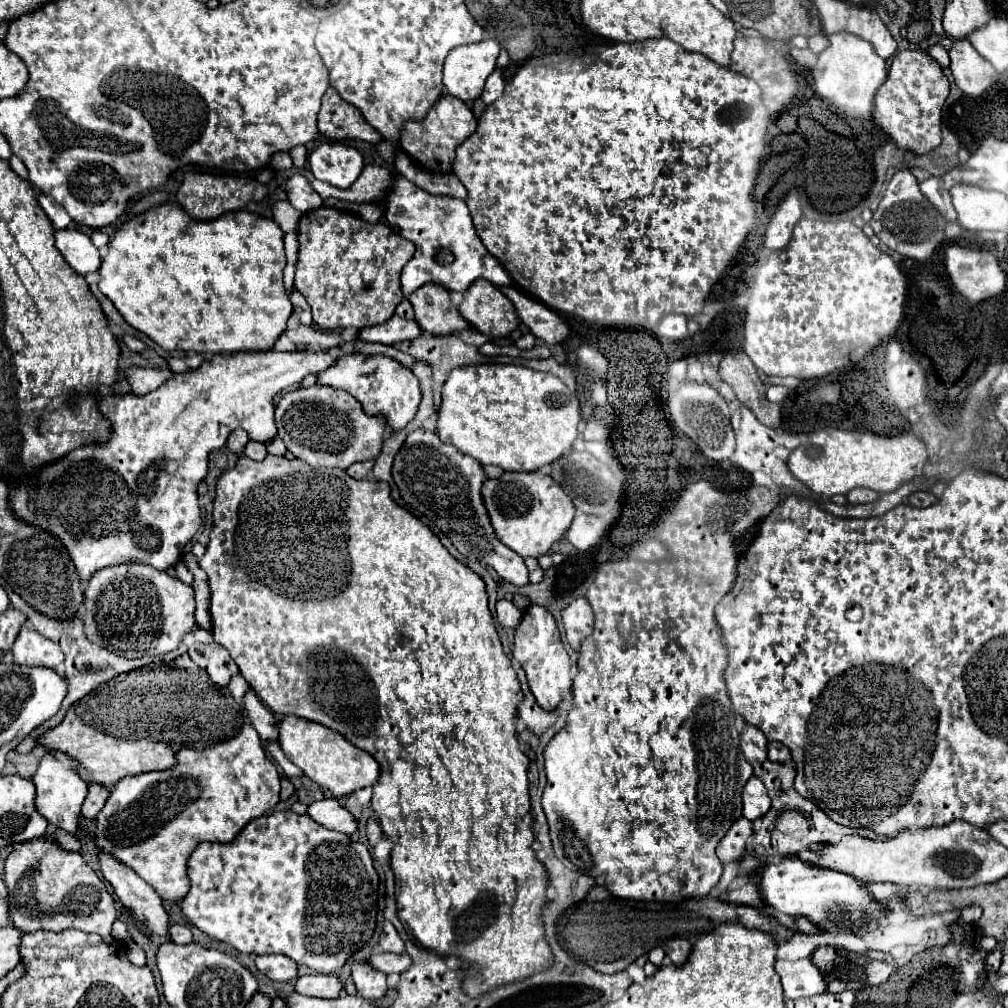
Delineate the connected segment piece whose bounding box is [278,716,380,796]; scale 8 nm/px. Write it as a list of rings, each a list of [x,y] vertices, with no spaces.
[[[286,716],[280,722],[278,740],[288,760],[296,764],[312,782],[330,790],[334,796],[350,796],[360,788],[374,786],[374,782],[378,782],[380,778],[380,766],[376,758],[360,748],[354,748],[354,744],[342,734],[338,734],[336,730],[332,732],[328,726],[322,726],[318,722],[310,722],[298,716]]]

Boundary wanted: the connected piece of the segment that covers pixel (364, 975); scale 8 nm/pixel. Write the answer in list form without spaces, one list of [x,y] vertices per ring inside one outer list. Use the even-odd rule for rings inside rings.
[[[358,962],[356,966],[352,966],[352,980],[358,994],[366,1000],[380,1000],[388,990],[386,974],[372,970],[368,962]]]

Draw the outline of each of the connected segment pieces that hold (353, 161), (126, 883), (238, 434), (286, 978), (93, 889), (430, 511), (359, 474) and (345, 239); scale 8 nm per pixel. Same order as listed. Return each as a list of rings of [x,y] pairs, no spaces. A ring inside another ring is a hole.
[[[326,142],[310,152],[310,170],[316,180],[336,188],[350,188],[364,168],[362,154],[346,144]]]
[[[98,852],[98,860],[104,878],[114,886],[118,900],[134,912],[136,920],[140,920],[150,932],[168,936],[168,914],[158,892],[138,878],[138,874],[134,874],[126,864],[116,862],[112,854]]]
[[[234,430],[234,432],[228,436],[228,442],[226,442],[226,446],[228,446],[234,454],[238,454],[238,456],[244,454],[246,444],[248,444],[248,436],[246,436],[244,430]]]
[[[278,954],[256,956],[256,966],[264,976],[276,982],[290,982],[292,978],[296,978],[296,972],[298,972],[298,964],[292,958],[278,956]]]
[[[54,834],[24,842],[18,848],[14,848],[6,858],[4,874],[4,882],[10,892],[8,902],[14,928],[22,932],[62,932],[72,928],[82,932],[94,932],[100,936],[110,936],[112,924],[116,920],[112,894],[108,894],[104,882],[86,864],[82,854],[68,852],[62,846],[58,846]],[[32,908],[38,910],[38,914],[32,914]]]
[[[418,428],[406,438],[404,446],[396,454],[392,476],[402,500],[422,516],[428,516],[450,538],[450,542],[464,558],[486,562],[504,580],[528,582],[524,560],[502,542],[498,542],[490,526],[486,508],[480,498],[480,486],[486,480],[486,474],[478,460],[462,454],[454,446],[440,442],[438,434]]]
[[[374,460],[356,462],[356,464],[354,464],[354,466],[350,466],[346,472],[348,472],[352,478],[356,478],[356,480],[362,480],[362,478],[366,478],[366,476],[368,476],[368,472],[372,470],[372,466],[374,466]]]
[[[320,206],[318,210],[310,210],[304,214],[298,224],[298,264],[294,286],[308,300],[312,308],[314,324],[322,330],[342,330],[342,328],[366,328],[374,324],[382,324],[394,316],[396,306],[404,300],[400,286],[400,272],[404,264],[414,254],[414,244],[394,232],[388,224],[376,222],[368,224],[358,214],[346,214],[346,210],[334,210],[332,206]]]

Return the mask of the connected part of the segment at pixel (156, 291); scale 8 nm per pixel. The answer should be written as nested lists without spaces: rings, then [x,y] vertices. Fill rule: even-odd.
[[[164,202],[158,204],[132,220],[128,220],[116,236],[108,244],[108,254],[102,258],[100,266],[100,292],[112,300],[112,304],[118,308],[118,312],[124,316],[124,320],[144,332],[148,338],[152,338],[156,344],[160,344],[164,350],[194,350],[194,352],[208,352],[208,354],[236,354],[236,352],[266,352],[272,350],[276,338],[286,330],[286,322],[292,314],[292,304],[288,300],[284,282],[282,282],[282,272],[286,266],[286,256],[284,256],[284,242],[282,242],[282,230],[280,226],[264,216],[250,214],[244,210],[236,210],[230,214],[222,214],[222,218],[214,218],[210,222],[198,222],[196,218],[190,218],[178,202]]]

